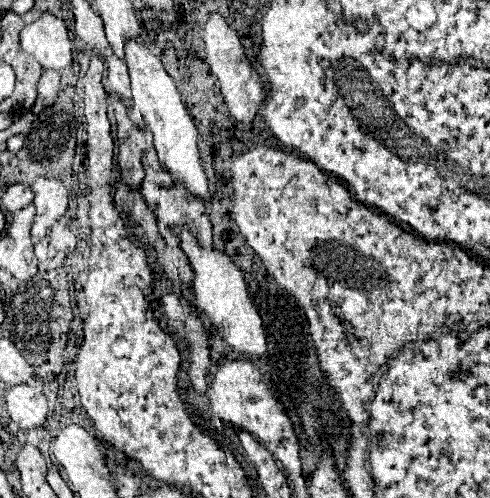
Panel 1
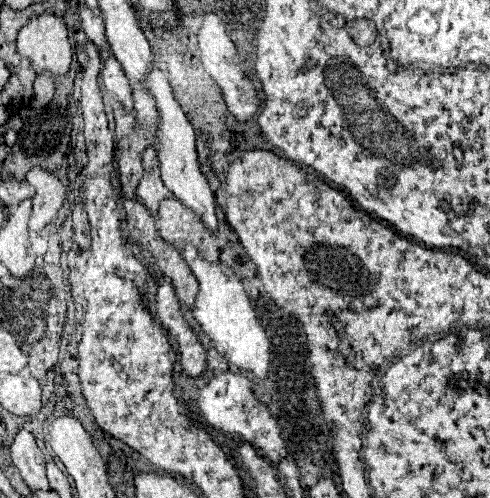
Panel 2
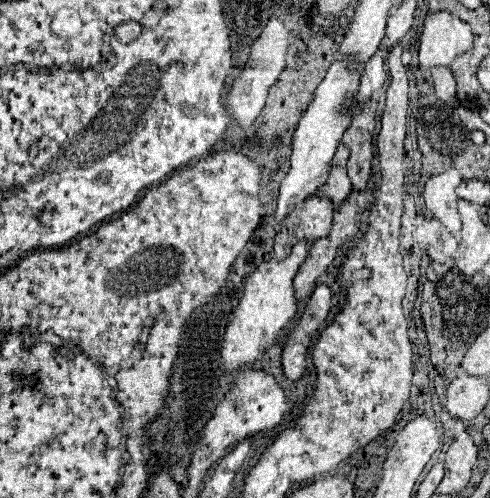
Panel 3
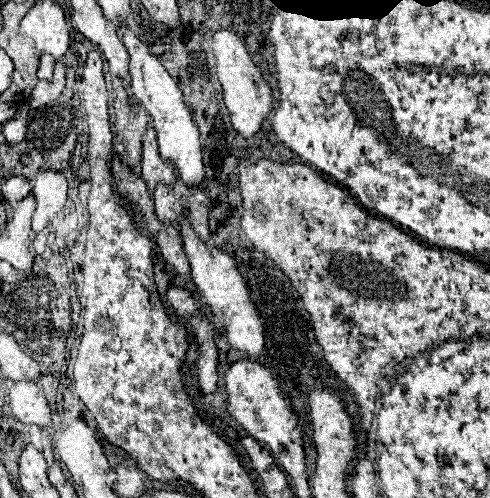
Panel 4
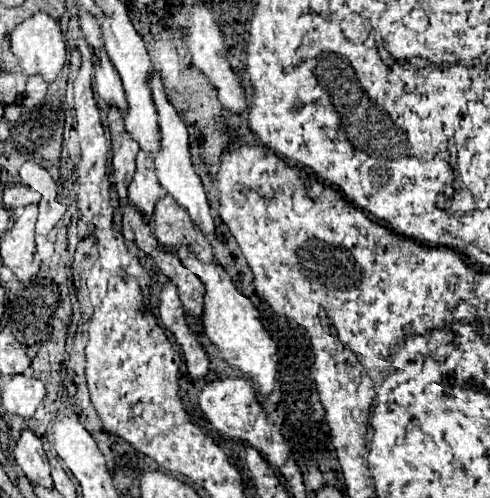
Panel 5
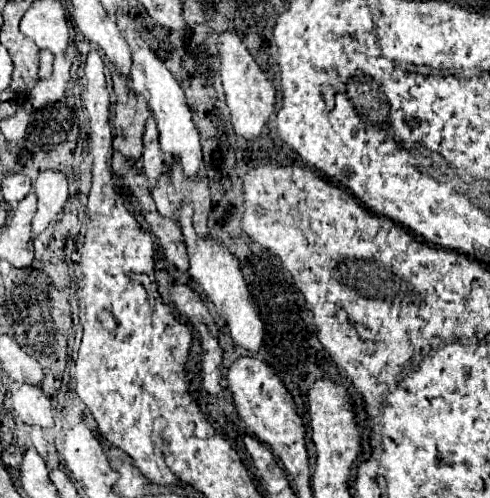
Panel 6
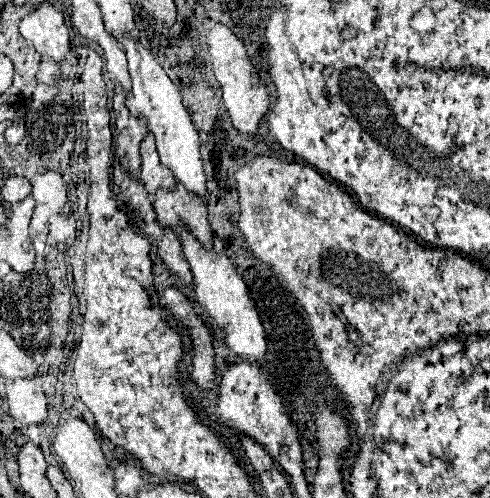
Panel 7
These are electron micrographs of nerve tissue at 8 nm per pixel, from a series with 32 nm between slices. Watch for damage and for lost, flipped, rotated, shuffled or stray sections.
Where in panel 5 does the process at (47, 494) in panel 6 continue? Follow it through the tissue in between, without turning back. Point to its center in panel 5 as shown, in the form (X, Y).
(30, 457)

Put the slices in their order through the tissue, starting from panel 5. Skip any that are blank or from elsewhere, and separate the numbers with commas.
5, 2, 3, 1, 7, 4, 6

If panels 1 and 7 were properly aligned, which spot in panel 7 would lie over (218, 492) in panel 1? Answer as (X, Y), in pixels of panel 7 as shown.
(216, 485)

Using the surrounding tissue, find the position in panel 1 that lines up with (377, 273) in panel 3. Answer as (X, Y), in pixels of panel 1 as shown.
(114, 280)

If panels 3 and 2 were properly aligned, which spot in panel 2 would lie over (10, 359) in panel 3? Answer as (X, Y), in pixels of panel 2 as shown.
(479, 359)

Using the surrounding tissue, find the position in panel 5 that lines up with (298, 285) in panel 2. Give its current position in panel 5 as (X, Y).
(292, 281)

